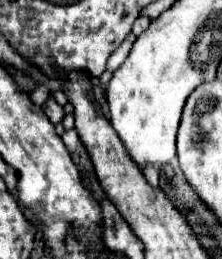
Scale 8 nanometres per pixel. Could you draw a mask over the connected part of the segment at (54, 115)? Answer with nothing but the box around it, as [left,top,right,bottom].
[43,96,65,124]

